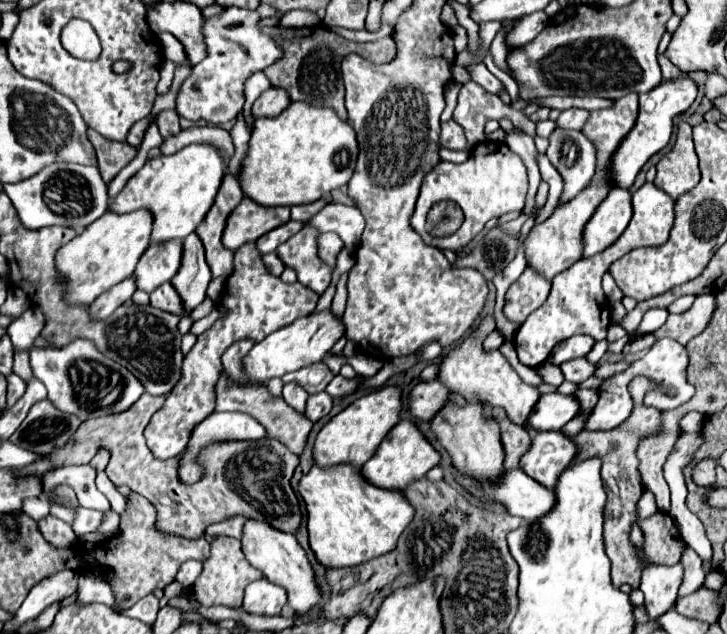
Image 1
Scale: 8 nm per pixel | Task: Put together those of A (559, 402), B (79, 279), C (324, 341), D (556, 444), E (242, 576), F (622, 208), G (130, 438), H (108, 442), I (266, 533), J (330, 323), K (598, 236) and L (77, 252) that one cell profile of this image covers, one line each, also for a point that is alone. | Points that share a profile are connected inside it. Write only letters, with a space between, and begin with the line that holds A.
A
B L
C J
D
E
F K
G H
I

